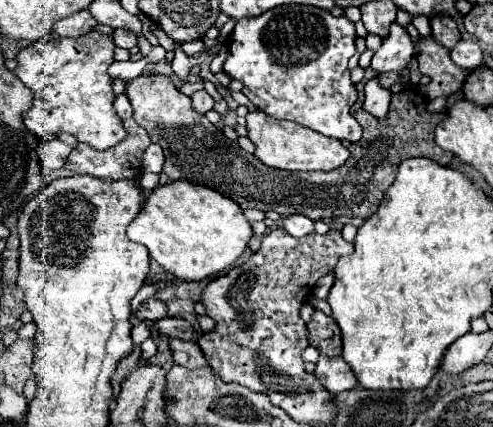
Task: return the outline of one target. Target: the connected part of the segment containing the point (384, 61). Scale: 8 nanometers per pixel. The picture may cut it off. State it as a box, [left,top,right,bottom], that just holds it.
[371,22,415,74]

